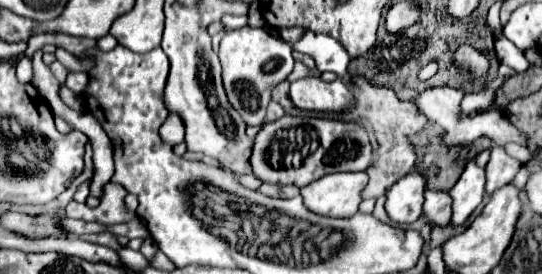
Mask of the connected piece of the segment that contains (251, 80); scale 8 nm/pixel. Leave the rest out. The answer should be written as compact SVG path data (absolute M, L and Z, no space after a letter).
M245 26L239 30L229 30L221 38L219 60L223 68L223 86L231 106L241 114L247 126L259 126L265 120L265 110L271 100L271 90L283 82L293 70L291 46L265 32L263 28Z

